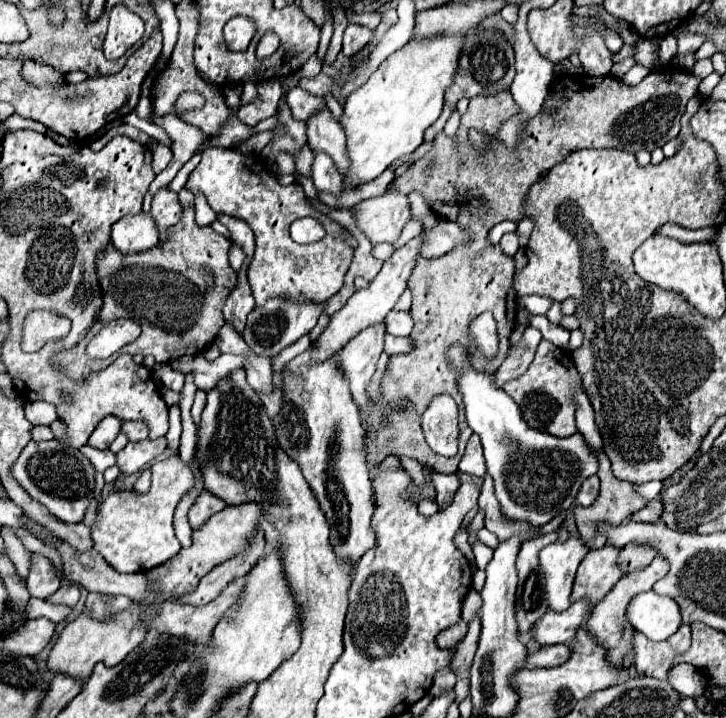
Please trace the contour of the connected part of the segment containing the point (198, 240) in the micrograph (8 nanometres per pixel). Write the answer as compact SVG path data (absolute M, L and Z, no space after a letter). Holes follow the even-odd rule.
M184 207L180 221L170 227L166 235L166 239L146 251L126 255L108 243L98 253L96 277L104 299L98 321L112 321L120 317L138 319L142 325L142 335L136 339L136 343L126 345L106 361L84 363L84 349L92 337L92 331L72 349L56 353L54 363L62 365L64 369L74 369L74 379L88 379L92 373L104 369L122 353L152 355L158 363L170 363L182 355L198 355L220 331L224 323L222 307L236 283L236 273L228 263L230 241L224 235L218 235L212 227L196 225L194 207ZM204 267L214 271L214 289L204 289Z

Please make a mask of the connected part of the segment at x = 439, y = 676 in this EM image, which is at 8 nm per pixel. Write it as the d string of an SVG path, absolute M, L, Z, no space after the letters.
M450 665L438 671L434 677L434 681L429 689L429 693L433 697L440 696L443 692L448 692L456 684L455 674L452 673Z

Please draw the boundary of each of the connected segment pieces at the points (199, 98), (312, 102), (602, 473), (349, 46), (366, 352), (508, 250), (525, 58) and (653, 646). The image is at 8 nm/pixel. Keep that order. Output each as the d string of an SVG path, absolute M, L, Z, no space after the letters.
M186 91L176 101L178 113L186 113L186 111L192 111L192 109L198 109L198 107L204 107L204 95L200 95L196 91Z
M292 87L288 91L286 103L292 111L292 117L298 121L304 121L306 115L310 115L310 111L318 111L318 103L326 103L326 101L324 101L324 97L314 97L314 95L302 91L300 87Z
M592 449L592 453L594 453L594 457L598 459L598 473L596 473L596 475L600 477L600 483L602 483L600 497L598 497L598 499L596 499L596 503L594 503L594 505L590 505L590 507L576 507L576 509L574 509L576 527L578 527L578 531L580 531L582 541L586 543L586 547L588 547L590 551L592 551L592 549L598 549L598 547L602 547L602 545L606 545L604 535L596 531L596 525L594 525L596 521L622 523L622 521L626 521L632 513L636 513L638 509L642 509L642 507L646 505L646 499L644 499L642 495L638 495L638 493L636 493L634 483L630 483L630 481L620 481L620 479L616 479L616 477L612 475L610 461L608 461L608 457L606 457L602 451L594 451L594 449Z
M348 25L348 29L344 31L344 47L342 47L342 53L346 57L354 57L372 39L374 39L374 31L372 29L362 27L362 25Z
M384 323L374 325L356 339L352 339L338 355L336 355L336 365L344 373L344 377L350 383L350 391L354 397L354 403L362 409L370 401L370 395L366 393L366 385L374 375L378 357L382 353L384 345Z
M506 233L502 239L500 239L500 247L506 255L514 255L518 251L518 235L516 233Z
M518 15L518 21L512 25L514 27L514 43L512 45L514 45L514 55L516 55L516 77L514 77L510 91L514 95L514 101L520 105L520 113L514 115L510 121L506 121L500 129L500 137L508 147L516 147L518 131L522 131L524 121L532 119L540 111L540 107L548 95L548 87L554 79L554 65L548 59L544 59L542 55L538 55L538 51L534 51L534 45L530 43L528 31L526 31L526 17L528 15Z
M680 625L680 629L662 643L652 643L650 639L646 639L646 635L635 633L634 647L636 669L642 675L666 679L666 673L672 667L674 655L678 655L690 647L690 627Z

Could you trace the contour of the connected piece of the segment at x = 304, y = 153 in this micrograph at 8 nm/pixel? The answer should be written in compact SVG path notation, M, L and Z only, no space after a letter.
M308 144L304 145L298 155L294 155L294 163L296 163L296 171L310 177L310 159L312 159L312 149Z

